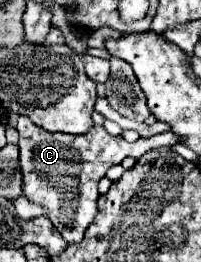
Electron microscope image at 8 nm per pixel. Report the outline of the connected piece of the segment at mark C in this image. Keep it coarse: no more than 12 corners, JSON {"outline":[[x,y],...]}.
{"outline":[[19,117],[23,195],[67,243],[97,213],[97,183],[125,157],[175,145],[127,143],[95,125],[49,133]]}

